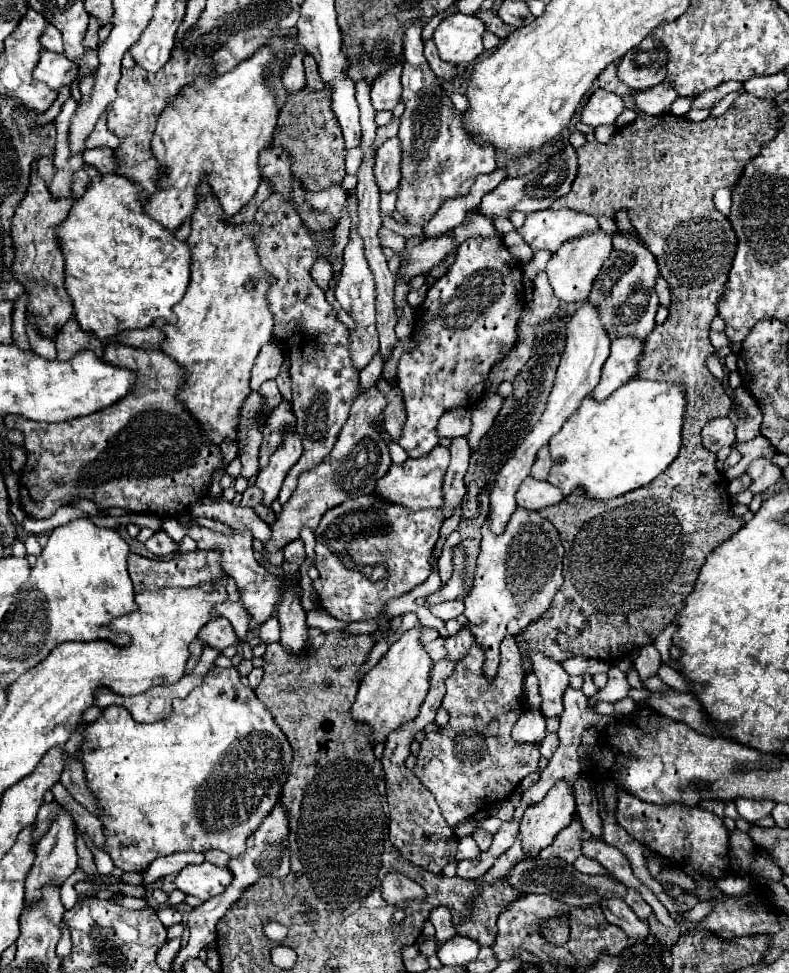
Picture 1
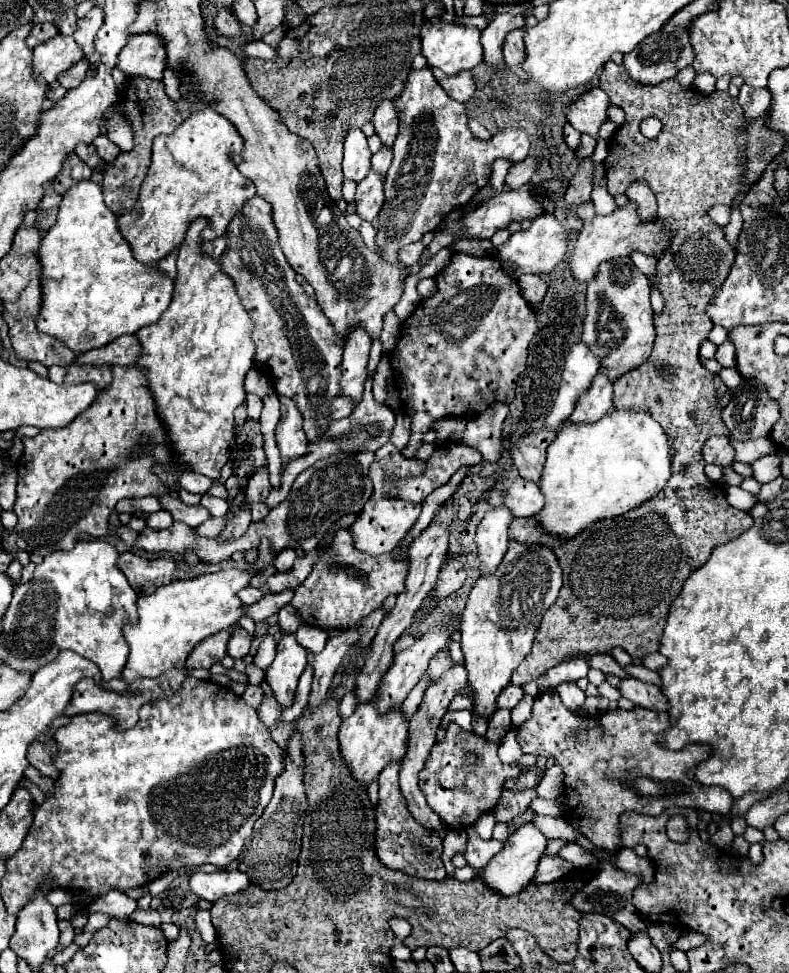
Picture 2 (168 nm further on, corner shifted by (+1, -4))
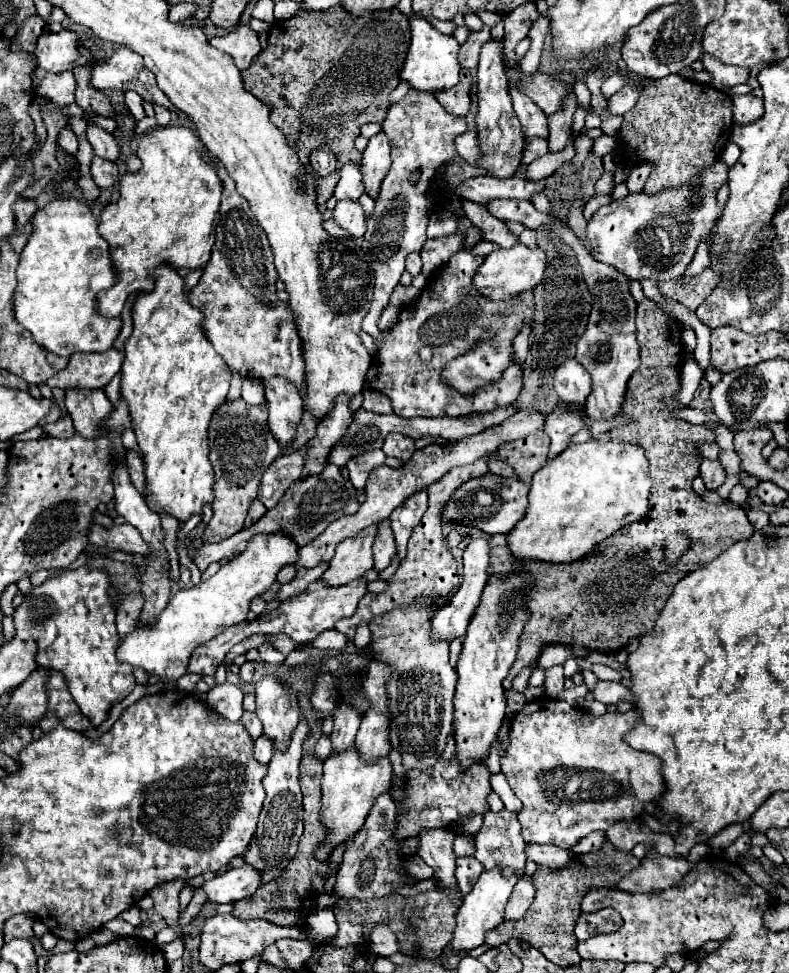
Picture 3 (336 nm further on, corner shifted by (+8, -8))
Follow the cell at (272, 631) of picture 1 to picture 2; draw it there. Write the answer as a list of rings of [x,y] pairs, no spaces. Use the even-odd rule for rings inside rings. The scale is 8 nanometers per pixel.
[[[265,634],[263,636],[263,642],[261,642],[261,646],[259,646],[259,650],[257,650],[255,658],[253,658],[253,664],[257,668],[265,670],[273,662],[273,656],[275,656],[275,640],[273,640],[271,634]]]

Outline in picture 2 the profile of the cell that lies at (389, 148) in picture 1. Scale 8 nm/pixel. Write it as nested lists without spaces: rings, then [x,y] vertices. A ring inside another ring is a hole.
[[[369,172],[369,176],[365,180],[361,180],[357,184],[357,192],[355,192],[355,212],[371,222],[383,204],[383,178],[377,172]]]

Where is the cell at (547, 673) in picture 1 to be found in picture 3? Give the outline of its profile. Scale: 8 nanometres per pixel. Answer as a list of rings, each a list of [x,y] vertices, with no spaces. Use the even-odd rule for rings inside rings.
[[[552,698],[532,700],[516,714],[510,728],[510,746],[500,758],[500,764],[510,788],[524,804],[524,810],[518,812],[518,820],[526,842],[554,844],[570,850],[586,834],[594,830],[606,832],[606,828],[618,820],[634,820],[644,812],[646,804],[662,798],[664,778],[660,772],[660,758],[632,750],[624,742],[626,732],[630,732],[640,720],[642,716],[634,708],[626,714],[606,712],[602,716],[592,716],[582,708]]]

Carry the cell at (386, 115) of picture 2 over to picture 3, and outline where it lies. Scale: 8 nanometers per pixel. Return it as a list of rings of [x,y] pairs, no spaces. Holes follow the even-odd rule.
[[[380,130],[376,136],[368,140],[366,150],[362,152],[362,174],[366,192],[376,198],[380,182],[384,180],[386,172],[390,168],[390,144],[386,140],[384,130]]]

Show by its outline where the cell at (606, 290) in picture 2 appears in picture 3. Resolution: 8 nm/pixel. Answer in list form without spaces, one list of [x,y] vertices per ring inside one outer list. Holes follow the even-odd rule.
[[[562,224],[560,234],[564,236],[566,244],[574,250],[594,300],[586,332],[582,334],[582,338],[578,338],[576,344],[576,360],[592,376],[592,392],[586,400],[586,414],[596,420],[612,420],[612,416],[616,416],[620,410],[626,392],[626,382],[640,364],[640,346],[636,340],[636,326],[634,326],[636,300],[630,294],[630,278],[618,272],[616,268],[612,268],[610,264],[594,260],[584,248],[582,240],[572,232],[568,224]]]

